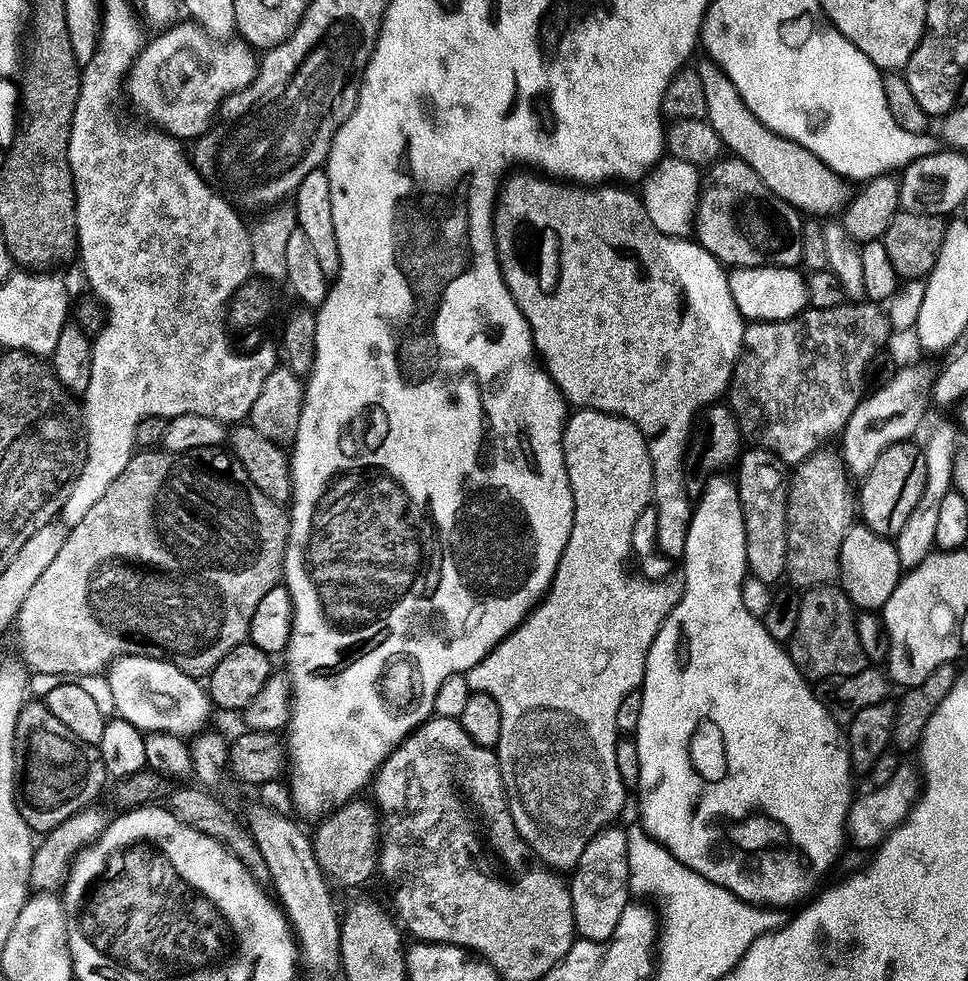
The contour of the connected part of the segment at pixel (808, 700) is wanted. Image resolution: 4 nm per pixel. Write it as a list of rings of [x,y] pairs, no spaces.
[[[728,486],[724,496],[704,496],[700,501],[695,501],[690,526],[686,530],[682,563],[684,593],[662,622],[650,646],[644,667],[644,682],[639,689],[642,694],[642,714],[638,717],[638,726],[634,733],[640,763],[639,823],[653,840],[658,841],[674,858],[678,858],[678,862],[702,874],[702,878],[730,890],[748,904],[784,910],[787,909],[787,904],[799,905],[817,891],[816,872],[826,871],[835,862],[840,847],[846,844],[848,805],[854,796],[854,773],[852,759],[848,757],[848,742],[841,725],[826,710],[826,706],[822,706],[813,685],[794,666],[781,641],[770,638],[763,623],[754,614],[750,614],[746,606],[742,606],[742,582],[748,572],[748,563],[742,506],[735,487]]]

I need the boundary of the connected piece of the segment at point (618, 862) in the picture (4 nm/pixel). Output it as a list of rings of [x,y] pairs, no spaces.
[[[609,826],[597,834],[582,852],[582,858],[577,862],[570,876],[572,889],[572,909],[574,910],[574,926],[576,934],[582,940],[608,941],[622,918],[623,911],[630,903],[630,889],[628,887],[628,833],[622,827]]]

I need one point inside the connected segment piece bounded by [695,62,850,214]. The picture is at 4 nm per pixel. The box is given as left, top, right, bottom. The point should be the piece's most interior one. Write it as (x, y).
(791, 172)

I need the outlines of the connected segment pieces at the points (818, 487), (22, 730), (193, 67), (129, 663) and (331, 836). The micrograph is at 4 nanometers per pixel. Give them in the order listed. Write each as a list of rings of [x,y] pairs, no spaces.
[[[821,450],[806,457],[791,469],[788,480],[786,576],[800,590],[831,585],[839,577],[842,538],[846,538],[858,516],[854,488],[847,484],[849,481],[842,475],[841,457],[828,451]]]
[[[44,702],[25,703],[18,714],[14,758],[17,810],[36,834],[54,830],[66,818],[95,805],[104,783],[110,780],[99,747],[82,742],[74,730],[62,726]]]
[[[176,22],[172,24],[171,27],[157,31],[155,33],[156,37],[154,37],[153,40],[151,37],[151,39],[145,43],[144,49],[137,54],[135,60],[132,61],[132,67],[128,70],[128,75],[126,77],[126,96],[132,99],[133,106],[148,119],[145,121],[147,121],[149,125],[159,126],[163,131],[167,132],[169,136],[174,136],[181,142],[192,142],[195,141],[197,136],[208,131],[210,125],[215,121],[220,111],[220,106],[224,103],[225,98],[238,90],[242,90],[255,78],[256,69],[258,67],[258,56],[257,53],[240,38],[232,38],[227,42],[221,42],[209,36],[208,31],[206,31],[205,28],[201,28],[200,25],[195,22],[187,22],[188,24],[182,23],[183,22]]]
[[[117,656],[106,669],[106,679],[114,696],[115,715],[145,734],[166,732],[192,738],[207,725],[204,724],[210,709],[207,691],[197,677],[187,676],[168,660],[149,656]]]
[[[353,798],[347,804],[328,813],[319,821],[316,833],[311,833],[312,850],[321,872],[333,885],[356,888],[371,878],[378,868],[378,845],[382,839],[378,812],[367,799]]]

